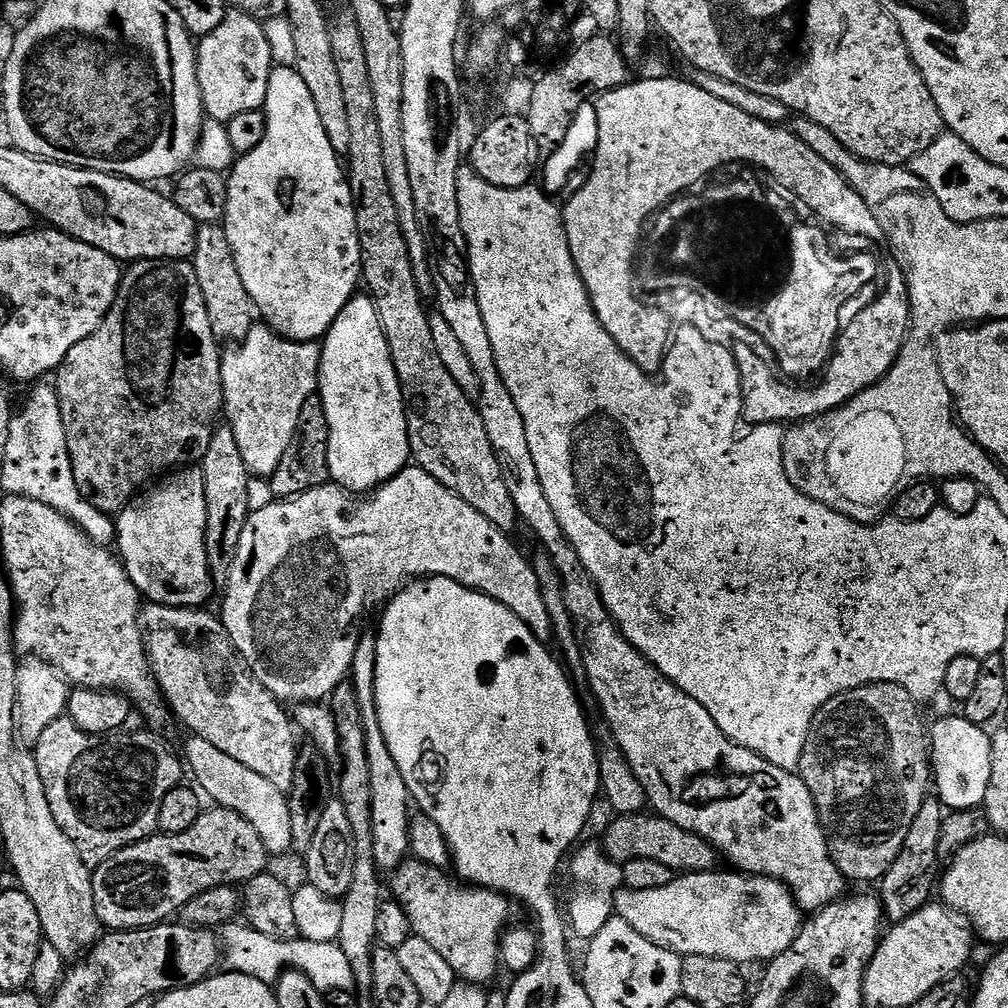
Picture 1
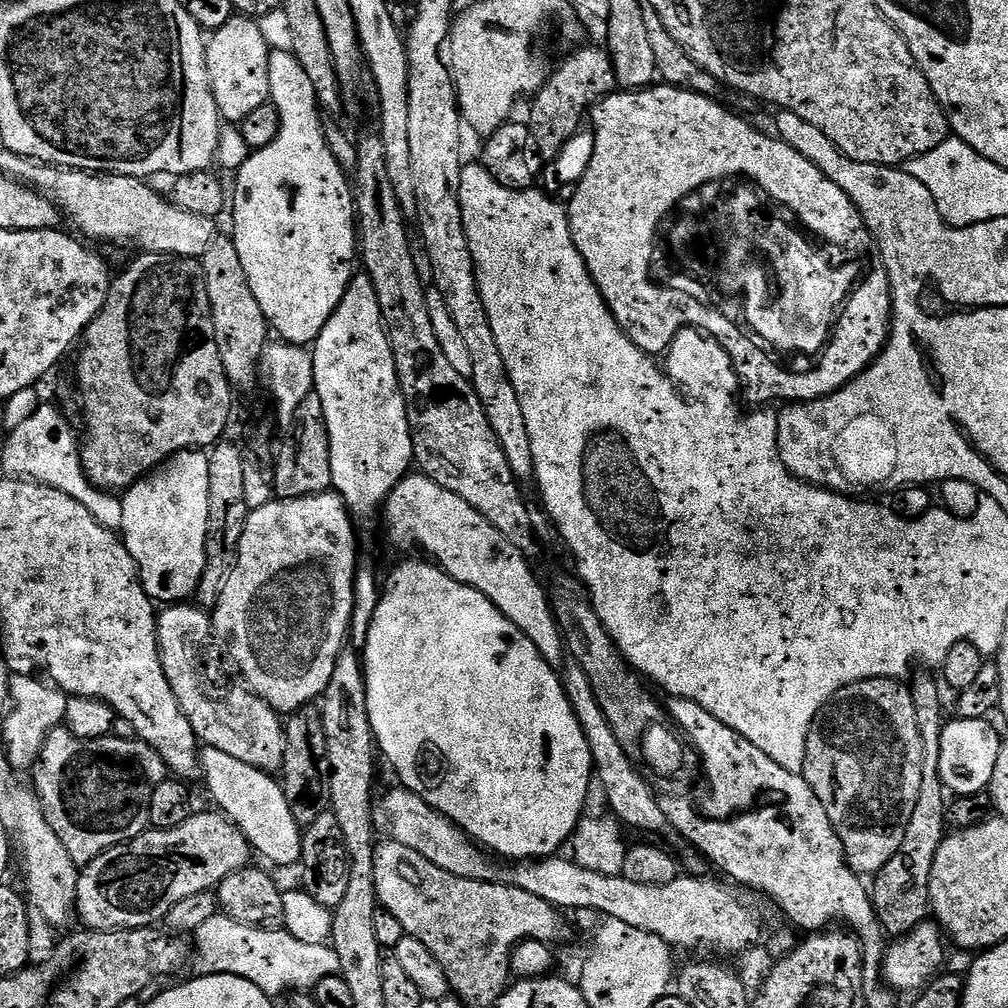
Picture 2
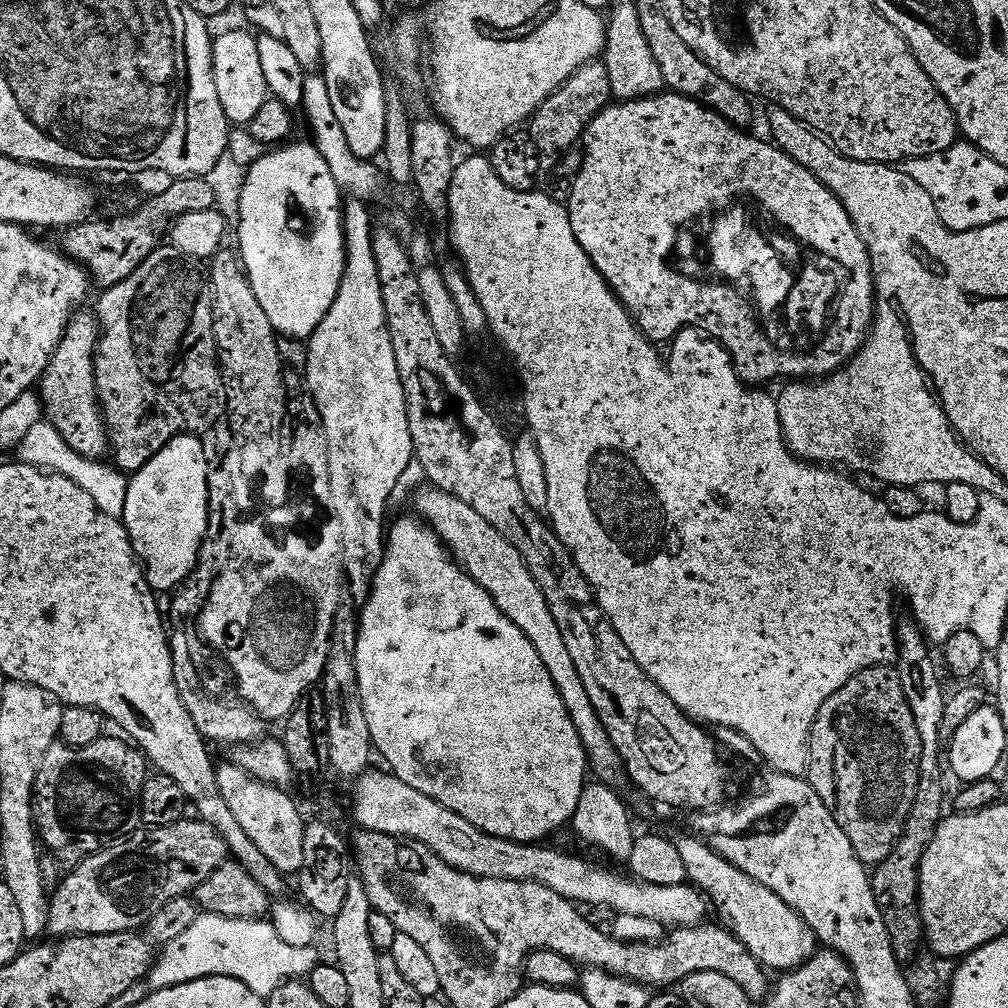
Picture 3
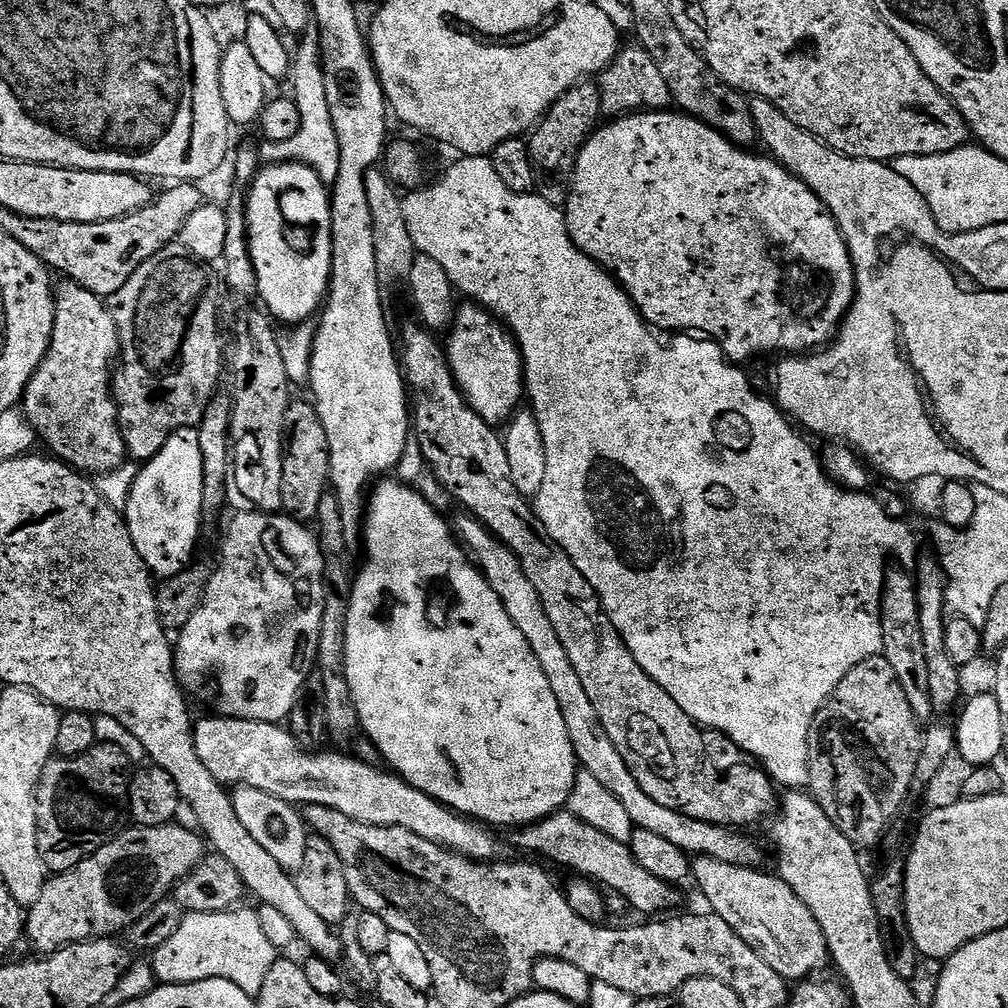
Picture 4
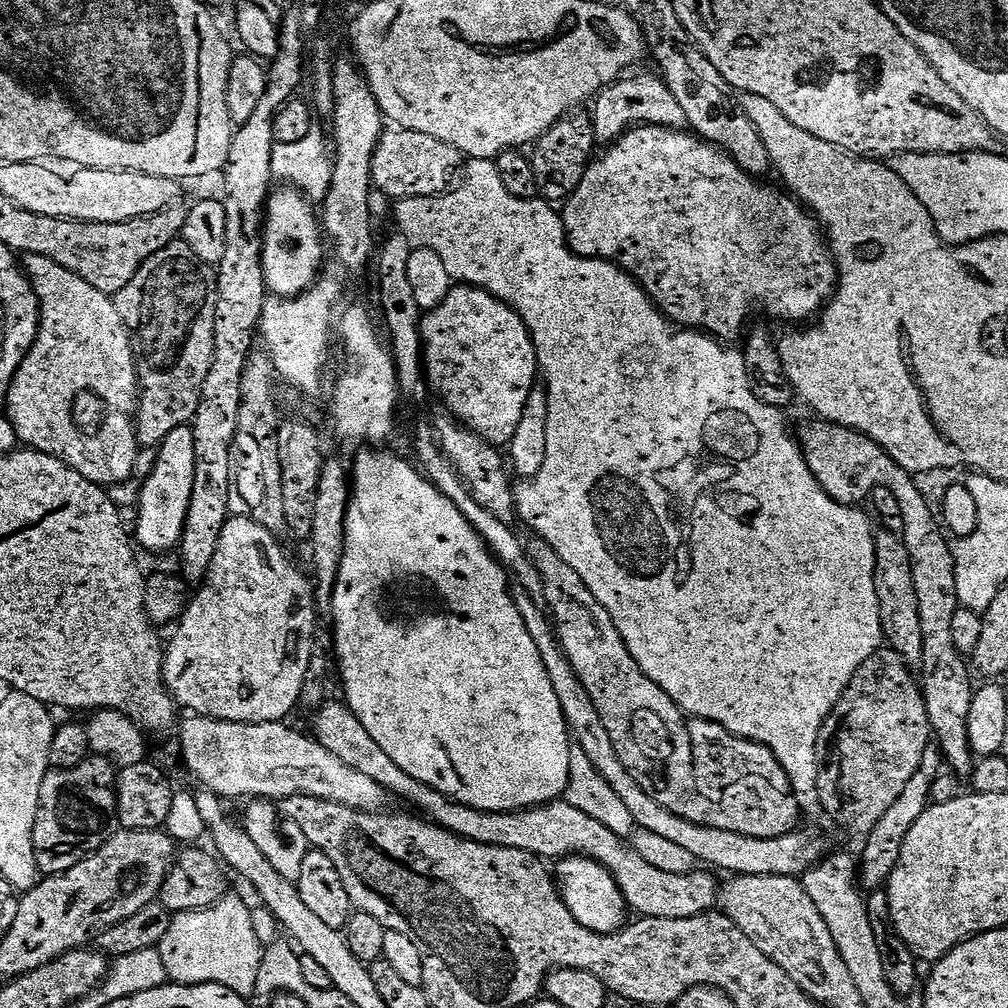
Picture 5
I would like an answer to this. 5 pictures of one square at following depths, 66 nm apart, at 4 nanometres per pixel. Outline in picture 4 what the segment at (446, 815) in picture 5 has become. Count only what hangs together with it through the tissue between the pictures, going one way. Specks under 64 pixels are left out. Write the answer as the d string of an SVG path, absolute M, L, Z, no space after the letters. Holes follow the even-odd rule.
M561 810L536 824L527 824L525 828L515 829L511 833L512 840L524 852L533 852L536 856L545 856L564 868L573 868L582 872L583 877L591 878L597 885L603 886L609 893L617 892L622 899L637 912L668 914L680 904L681 889L667 880L658 878L646 866L634 858L628 844L618 842L618 838L610 838L610 834L602 834L602 830L594 830L582 818L572 812Z

